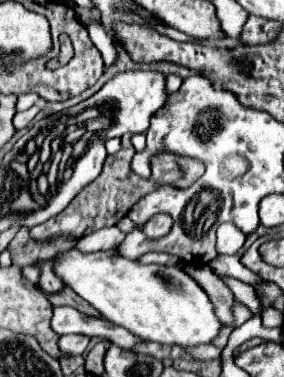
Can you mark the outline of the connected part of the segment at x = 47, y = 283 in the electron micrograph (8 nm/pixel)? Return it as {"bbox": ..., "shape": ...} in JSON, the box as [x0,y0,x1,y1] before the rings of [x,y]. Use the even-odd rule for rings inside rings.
{"bbox":[38,260,64,294],"shape":[[[46,260],[46,262],[38,264],[38,266],[40,266],[40,270],[42,270],[42,276],[40,276],[40,288],[42,288],[44,292],[48,292],[48,294],[56,294],[56,292],[60,292],[64,284],[60,282],[60,278],[54,276],[52,260]]]}

